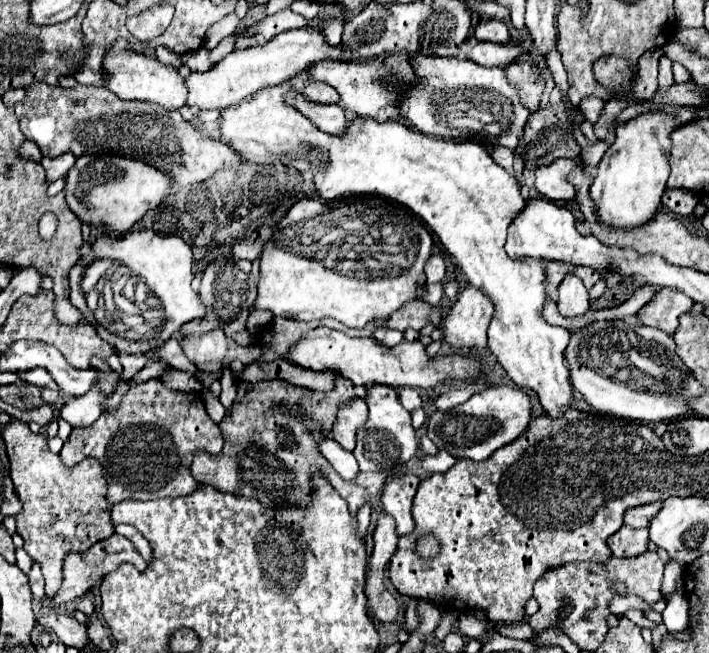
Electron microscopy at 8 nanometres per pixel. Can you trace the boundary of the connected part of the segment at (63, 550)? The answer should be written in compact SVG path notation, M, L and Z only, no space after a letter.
M9 421L1 429L1 435L11 461L11 479L19 499L23 501L23 509L15 517L17 533L25 539L23 549L29 557L41 565L47 597L55 597L61 587L63 557L69 551L87 551L97 541L115 533L111 521L113 505L107 503L107 481L97 459L89 457L67 467L59 455L49 451L47 439L35 435L23 421Z

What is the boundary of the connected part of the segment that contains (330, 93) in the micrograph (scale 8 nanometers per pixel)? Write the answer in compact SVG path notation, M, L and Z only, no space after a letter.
M307 83L303 89L303 95L315 103L339 103L339 95L333 87L325 85L325 83Z

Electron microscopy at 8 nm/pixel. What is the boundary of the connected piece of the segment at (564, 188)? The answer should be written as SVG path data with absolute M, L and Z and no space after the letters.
M557 159L551 165L535 169L535 189L549 201L571 201L575 189L567 183L567 175L579 165L575 159Z

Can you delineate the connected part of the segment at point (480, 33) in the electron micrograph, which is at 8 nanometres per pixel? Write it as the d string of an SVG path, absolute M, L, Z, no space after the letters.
M497 19L481 21L475 29L475 37L479 41L491 41L491 43L509 43L509 39L511 39L507 25Z

